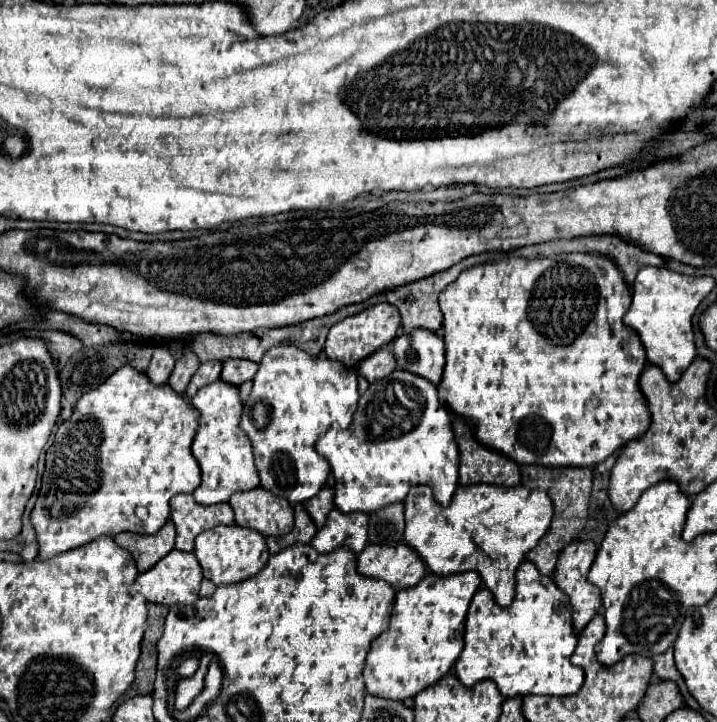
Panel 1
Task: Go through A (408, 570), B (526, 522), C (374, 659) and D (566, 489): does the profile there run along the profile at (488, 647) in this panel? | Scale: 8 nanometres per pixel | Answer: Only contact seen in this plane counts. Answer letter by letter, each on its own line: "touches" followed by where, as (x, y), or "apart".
A: apart
B: touches (515, 590)
C: touches (464, 627)
D: touches (537, 568)

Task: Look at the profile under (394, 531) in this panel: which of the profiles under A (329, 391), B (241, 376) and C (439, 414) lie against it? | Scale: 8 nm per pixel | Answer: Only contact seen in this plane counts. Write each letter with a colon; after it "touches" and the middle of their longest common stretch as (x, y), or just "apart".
A: apart
B: apart
C: touches (386, 505)

